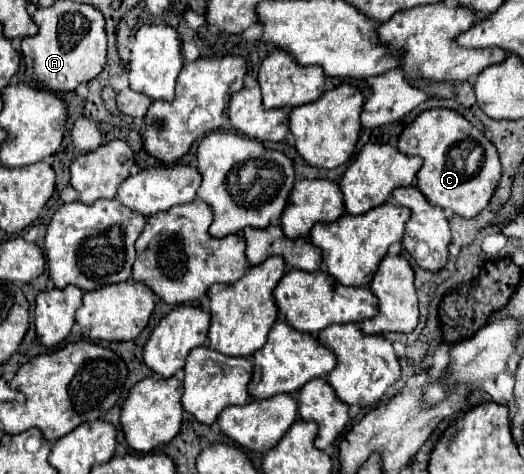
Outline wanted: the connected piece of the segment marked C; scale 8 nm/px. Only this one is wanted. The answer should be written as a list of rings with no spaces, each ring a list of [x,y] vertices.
[[[448,108],[424,110],[402,130],[398,150],[424,160],[416,176],[416,188],[432,206],[450,208],[464,218],[472,218],[488,206],[500,178],[500,158],[496,146],[458,112]]]

